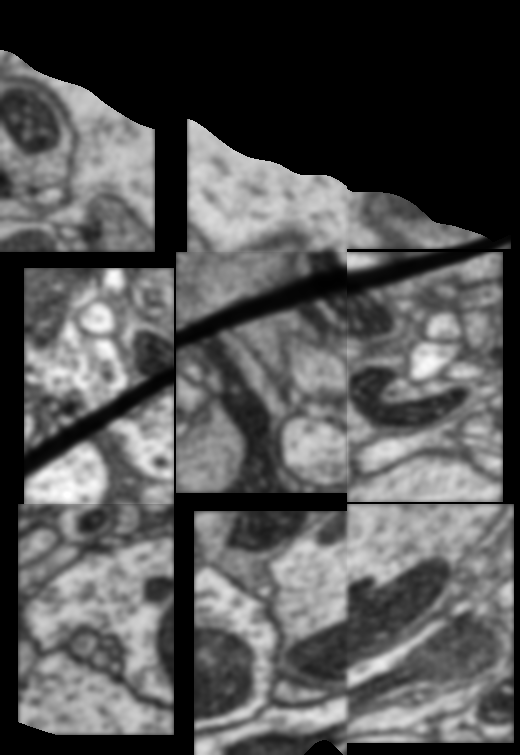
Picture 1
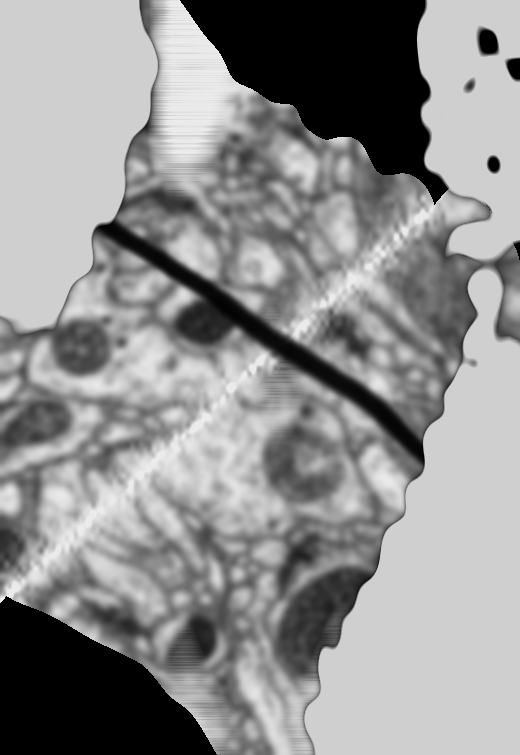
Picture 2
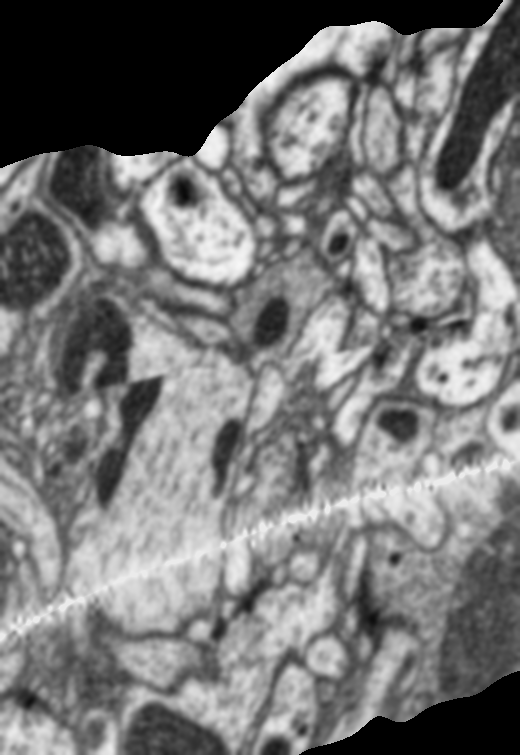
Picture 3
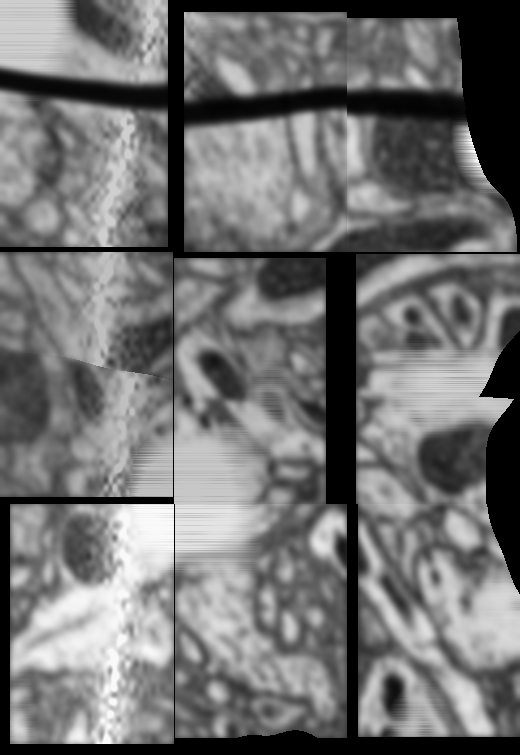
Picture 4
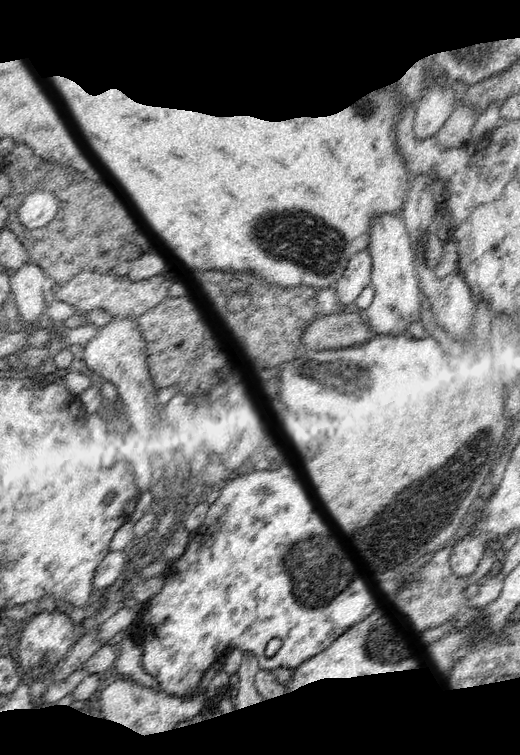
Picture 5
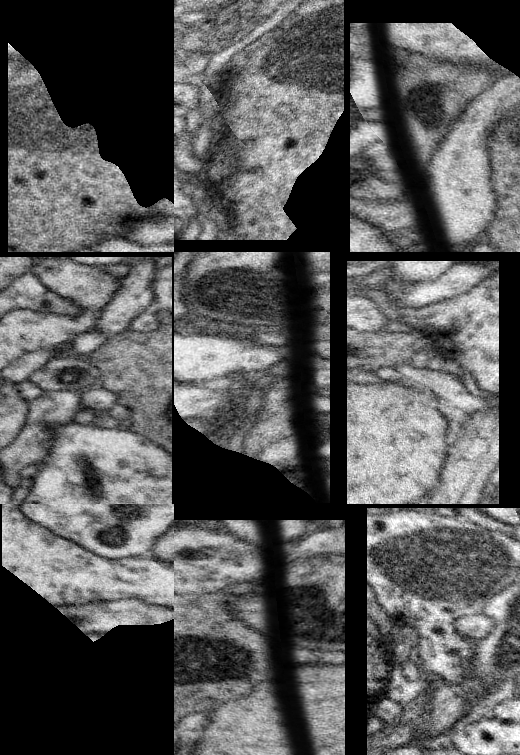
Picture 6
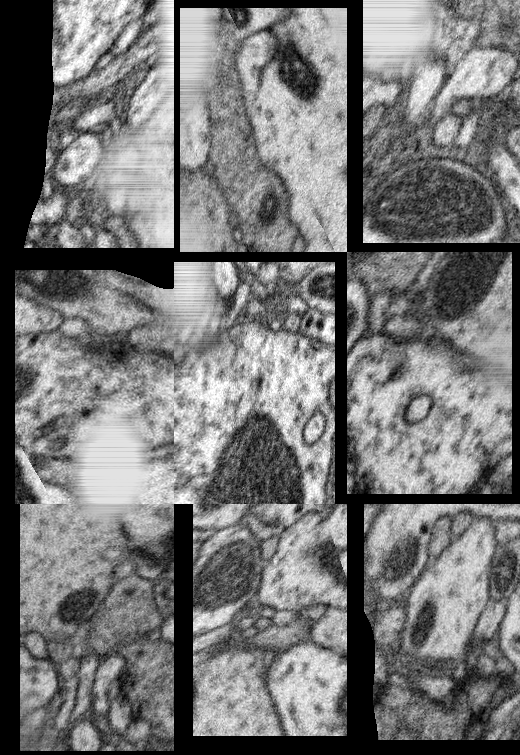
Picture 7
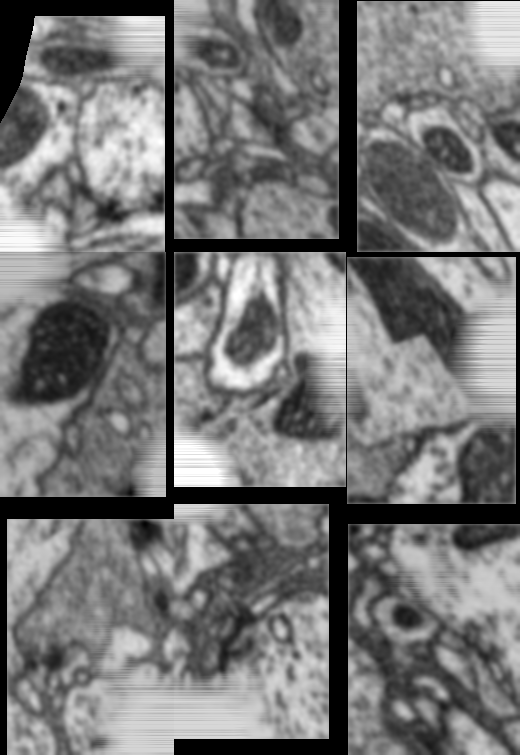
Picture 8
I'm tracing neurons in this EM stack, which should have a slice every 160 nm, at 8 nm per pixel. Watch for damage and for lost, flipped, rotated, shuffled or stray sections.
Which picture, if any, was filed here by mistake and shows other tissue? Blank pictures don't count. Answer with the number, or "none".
2

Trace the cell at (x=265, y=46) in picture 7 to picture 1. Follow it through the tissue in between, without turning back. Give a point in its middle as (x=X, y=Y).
(x=425, y=362)

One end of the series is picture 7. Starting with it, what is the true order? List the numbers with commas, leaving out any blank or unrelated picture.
7, 5, 8, 1, 6, 3, 4

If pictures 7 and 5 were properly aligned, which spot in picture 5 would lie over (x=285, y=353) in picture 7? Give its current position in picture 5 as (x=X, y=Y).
(x=73, y=408)

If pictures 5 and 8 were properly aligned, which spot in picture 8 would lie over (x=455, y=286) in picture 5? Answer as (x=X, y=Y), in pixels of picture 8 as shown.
(x=200, y=175)

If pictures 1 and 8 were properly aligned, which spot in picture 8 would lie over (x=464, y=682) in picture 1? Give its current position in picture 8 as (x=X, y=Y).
(x=445, y=197)

